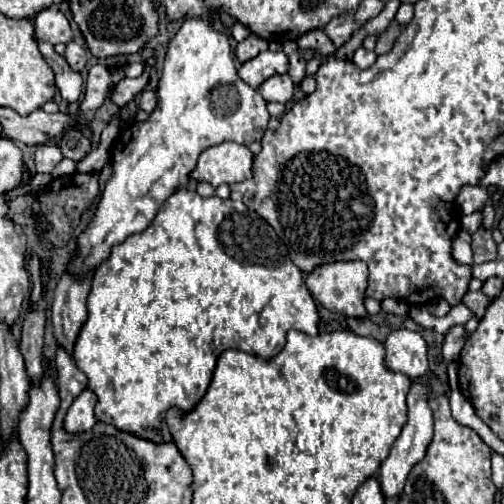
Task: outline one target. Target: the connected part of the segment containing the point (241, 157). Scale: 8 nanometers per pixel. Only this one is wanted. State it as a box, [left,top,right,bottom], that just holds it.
[191,141,255,187]

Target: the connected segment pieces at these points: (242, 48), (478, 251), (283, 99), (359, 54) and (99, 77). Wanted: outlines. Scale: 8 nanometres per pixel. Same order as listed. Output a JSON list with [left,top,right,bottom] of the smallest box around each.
[[235,35,269,63],[473,227,497,265],[259,75,293,103],[353,47,377,69],[79,63,111,111]]

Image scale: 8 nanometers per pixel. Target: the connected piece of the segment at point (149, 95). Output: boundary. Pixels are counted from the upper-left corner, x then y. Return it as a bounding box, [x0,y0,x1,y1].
[139,89,157,113]

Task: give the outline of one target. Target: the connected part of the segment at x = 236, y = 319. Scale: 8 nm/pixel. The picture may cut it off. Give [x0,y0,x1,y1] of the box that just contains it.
[73,189,321,441]

